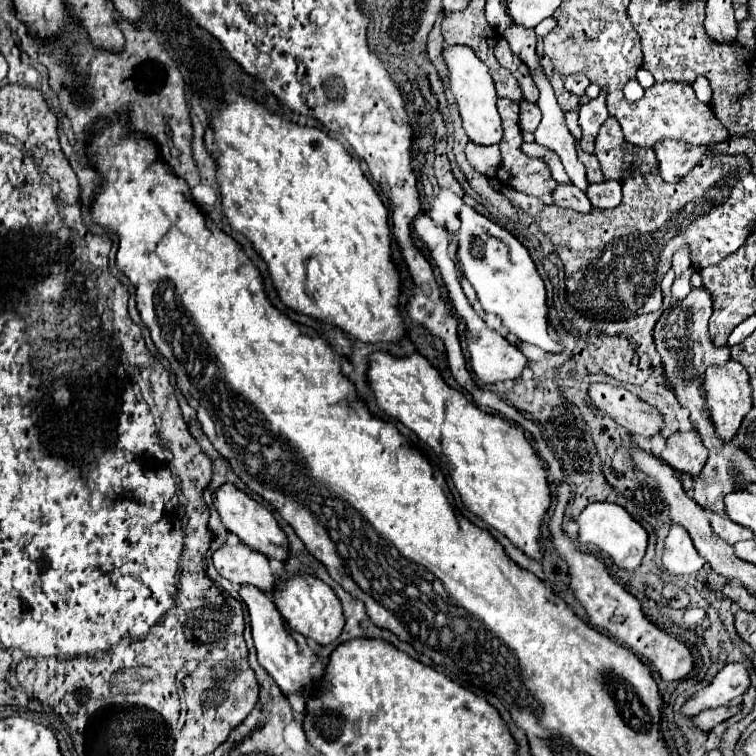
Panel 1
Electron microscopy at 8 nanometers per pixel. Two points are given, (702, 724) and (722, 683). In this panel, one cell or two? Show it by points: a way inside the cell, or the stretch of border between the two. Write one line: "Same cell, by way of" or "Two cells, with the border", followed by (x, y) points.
Two cells, with the border (693, 718), (697, 717), (700, 713), (706, 712), (710, 709), (717, 709), (718, 707), (724, 707), (724, 705), (742, 703)

